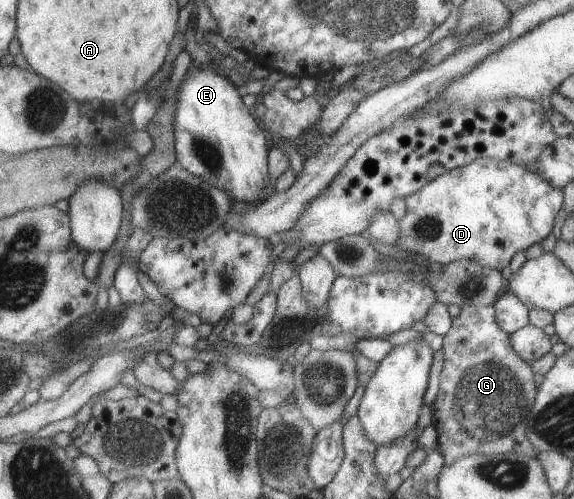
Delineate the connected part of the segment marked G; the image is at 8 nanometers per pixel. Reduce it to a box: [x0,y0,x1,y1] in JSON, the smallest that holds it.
[431,305,539,469]

